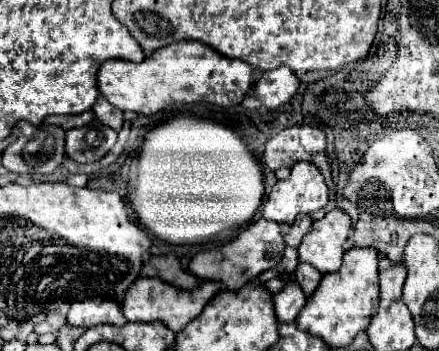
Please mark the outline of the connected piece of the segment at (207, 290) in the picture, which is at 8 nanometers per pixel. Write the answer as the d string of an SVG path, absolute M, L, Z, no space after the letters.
M138 278L126 292L122 302L122 312L128 318L128 322L164 322L174 332L180 332L190 320L194 320L202 308L208 304L208 300L222 288L220 282L214 280L200 280L200 284L194 290L182 290L172 284L166 284L158 278Z

